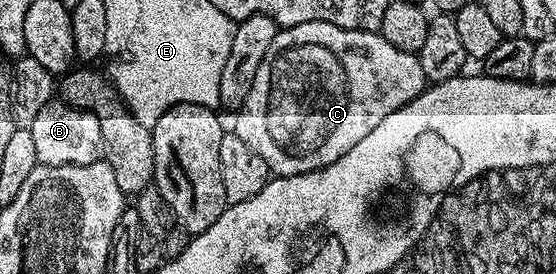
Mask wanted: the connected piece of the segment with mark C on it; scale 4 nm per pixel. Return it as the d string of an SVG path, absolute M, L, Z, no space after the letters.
M332 23L284 27L273 45L269 45L269 53L265 53L257 77L253 77L253 89L249 89L249 97L234 116L233 134L241 137L253 153L258 153L276 176L320 171L345 157L345 153L373 133L389 113L413 102L427 86L418 54L393 49L383 35L374 31L350 31Z

